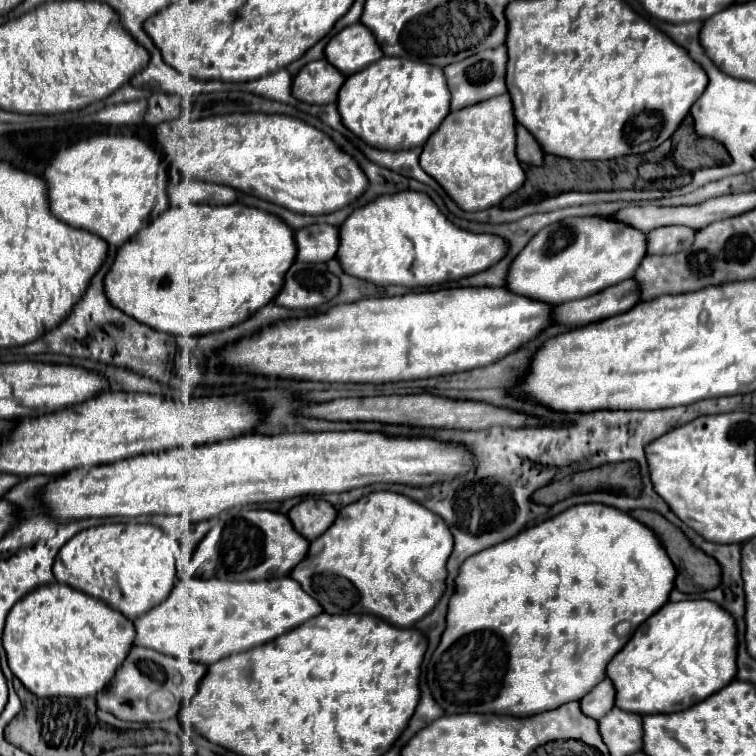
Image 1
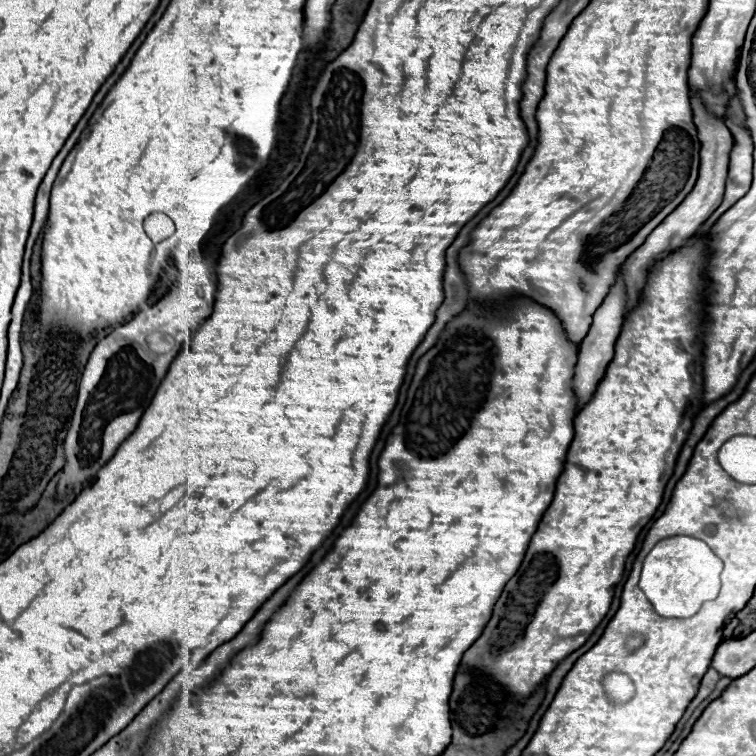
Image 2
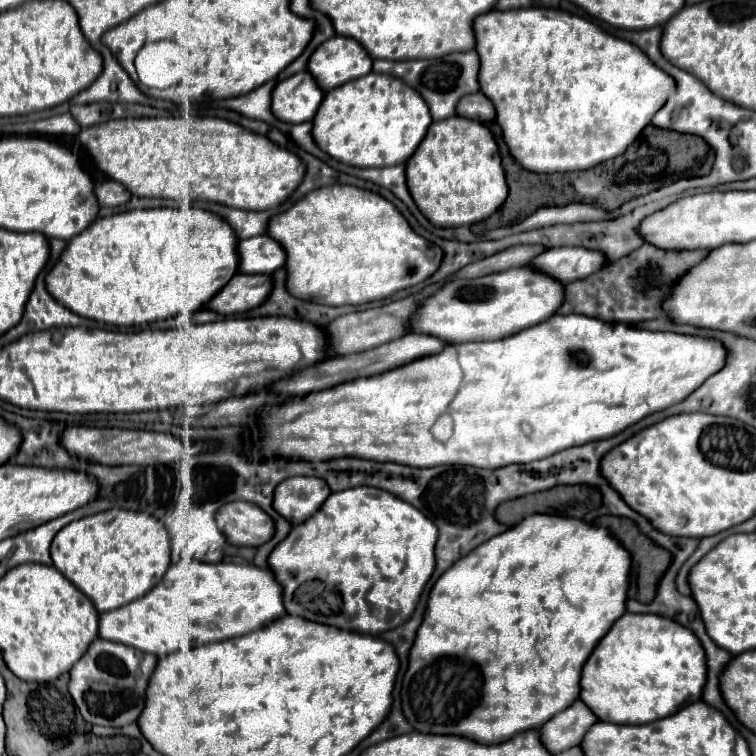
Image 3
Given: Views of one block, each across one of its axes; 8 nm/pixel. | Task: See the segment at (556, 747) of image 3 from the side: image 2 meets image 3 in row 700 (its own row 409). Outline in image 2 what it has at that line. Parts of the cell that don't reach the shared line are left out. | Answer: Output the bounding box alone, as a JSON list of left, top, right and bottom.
[572,272,624,412]

